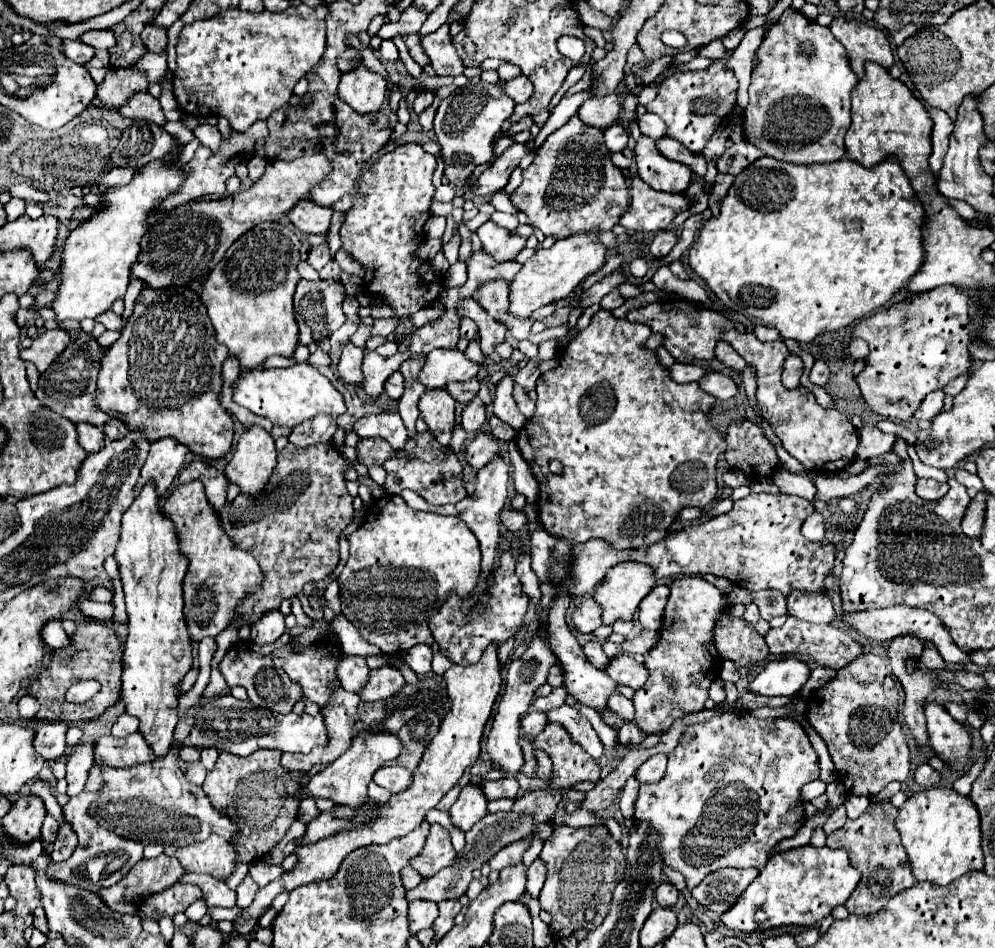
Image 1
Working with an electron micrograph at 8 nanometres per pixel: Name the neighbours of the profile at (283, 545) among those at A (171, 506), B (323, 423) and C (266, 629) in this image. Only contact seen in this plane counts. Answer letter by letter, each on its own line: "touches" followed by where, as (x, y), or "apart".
A: touches (253, 558)
B: touches (309, 445)
C: touches (263, 615)

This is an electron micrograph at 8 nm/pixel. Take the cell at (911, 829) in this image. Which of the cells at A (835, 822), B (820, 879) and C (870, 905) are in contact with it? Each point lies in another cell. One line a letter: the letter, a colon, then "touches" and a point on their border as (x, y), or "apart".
A: apart
B: apart
C: touches (903, 847)

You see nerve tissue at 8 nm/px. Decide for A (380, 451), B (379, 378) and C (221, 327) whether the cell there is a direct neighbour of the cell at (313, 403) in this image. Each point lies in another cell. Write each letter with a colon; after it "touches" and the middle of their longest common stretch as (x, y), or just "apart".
A: apart
B: apart
C: touches (252, 368)

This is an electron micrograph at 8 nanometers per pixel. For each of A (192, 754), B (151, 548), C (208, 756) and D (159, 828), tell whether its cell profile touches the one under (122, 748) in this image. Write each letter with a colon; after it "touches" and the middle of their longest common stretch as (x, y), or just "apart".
A: apart
B: touches (146, 743)
C: apart
D: touches (122, 767)

